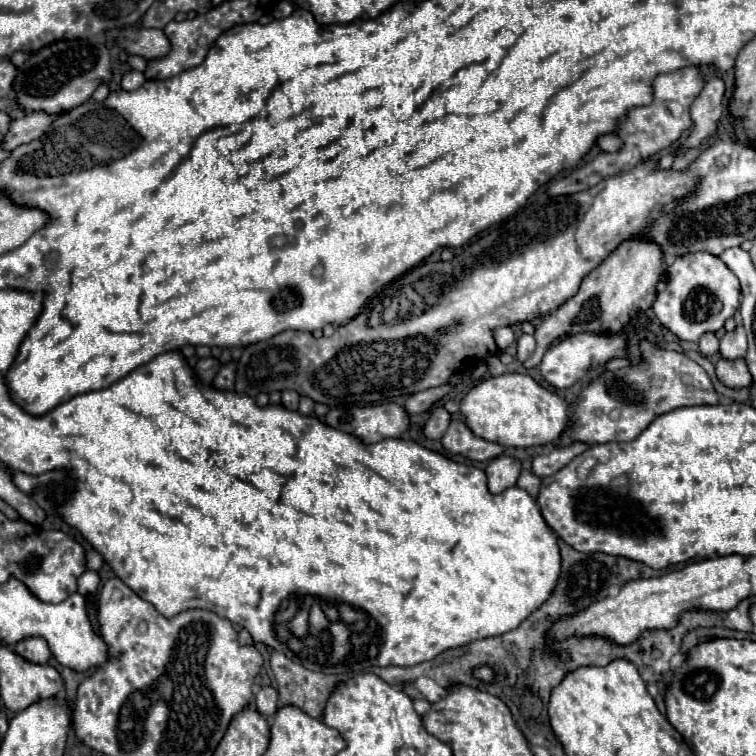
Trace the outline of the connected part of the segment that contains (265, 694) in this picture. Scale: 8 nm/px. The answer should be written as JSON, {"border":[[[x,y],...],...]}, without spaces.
{"border":[[[266,686],[262,688],[258,694],[256,694],[256,710],[264,716],[274,716],[276,710],[278,710],[278,694],[272,686]]]}

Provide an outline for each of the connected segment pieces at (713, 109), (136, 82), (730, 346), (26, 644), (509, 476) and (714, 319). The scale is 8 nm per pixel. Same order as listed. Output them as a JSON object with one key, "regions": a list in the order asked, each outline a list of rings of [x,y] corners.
{"regions":[[[[712,78],[712,80],[706,82],[702,92],[694,100],[694,104],[690,106],[690,116],[694,120],[694,130],[682,142],[680,152],[686,152],[688,148],[698,146],[700,140],[704,140],[706,136],[710,136],[716,130],[718,122],[722,120],[722,116],[726,112],[726,106],[722,106],[724,90],[726,90],[726,86],[724,86],[722,78]]],[[[130,70],[130,72],[124,74],[124,78],[122,78],[122,88],[126,88],[126,90],[134,90],[134,88],[140,88],[144,82],[146,82],[146,78],[144,78],[142,72]]],[[[738,326],[734,332],[726,332],[720,340],[720,356],[726,360],[736,360],[746,356],[746,332],[742,326]]],[[[26,638],[14,646],[14,652],[34,664],[46,664],[50,658],[50,648],[44,638]]],[[[498,456],[488,462],[486,476],[488,476],[488,490],[498,494],[516,484],[520,474],[520,460],[510,456]]],[[[706,252],[678,256],[666,274],[666,290],[660,292],[652,304],[656,318],[680,340],[698,342],[702,334],[724,328],[724,322],[734,316],[740,306],[738,278],[718,260]]]]}

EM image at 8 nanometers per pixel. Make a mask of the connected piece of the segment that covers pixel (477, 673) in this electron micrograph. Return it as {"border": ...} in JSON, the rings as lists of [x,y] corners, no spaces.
{"border":[[[478,666],[478,668],[474,668],[474,678],[478,678],[478,680],[482,680],[482,682],[496,682],[496,670],[494,670],[494,666]]]}

